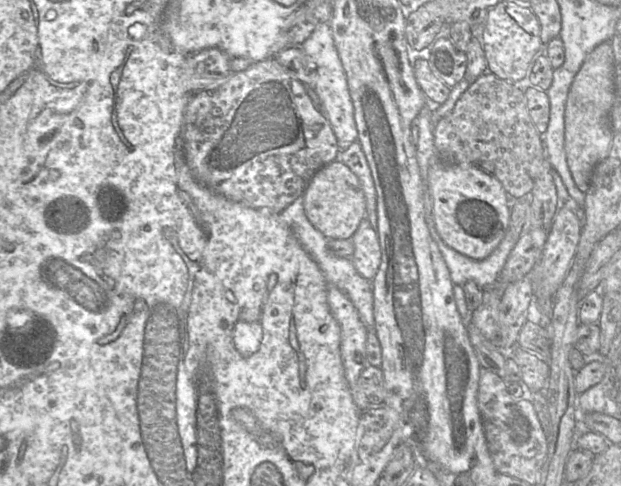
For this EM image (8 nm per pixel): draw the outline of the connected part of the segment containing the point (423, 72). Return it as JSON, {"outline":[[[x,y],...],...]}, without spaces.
{"outline":[[[413,56],[411,66],[416,82],[428,101],[433,105],[443,104],[448,99],[451,88],[433,74],[428,60]]]}

